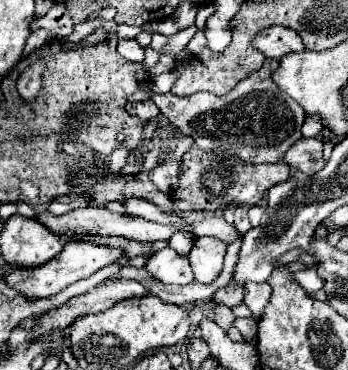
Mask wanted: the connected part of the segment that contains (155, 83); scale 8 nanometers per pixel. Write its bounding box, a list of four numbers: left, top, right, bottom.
[152,70,176,92]

